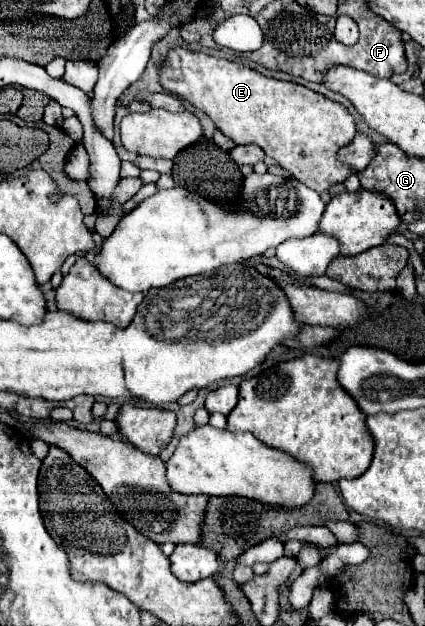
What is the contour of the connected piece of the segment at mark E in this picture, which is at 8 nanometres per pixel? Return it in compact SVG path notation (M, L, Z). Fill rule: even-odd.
M174 46L168 50L166 60L160 64L158 82L160 82L160 86L164 86L164 90L168 90L176 96L182 96L192 106L204 110L226 138L234 140L236 144L260 146L266 152L266 156L274 158L282 168L292 172L292 176L296 180L300 180L302 184L306 184L308 188L312 188L316 192L324 192L332 184L344 182L354 172L348 166L340 164L340 160L338 160L338 150L342 146L350 144L356 134L354 118L342 104L332 102L332 100L308 90L306 86L300 86L296 82L268 78L240 62L230 62L224 58L208 56L204 52L192 52L182 46Z

